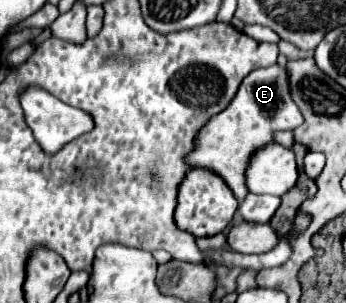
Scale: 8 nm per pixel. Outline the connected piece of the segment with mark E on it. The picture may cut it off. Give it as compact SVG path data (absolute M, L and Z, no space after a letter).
M276 63L270 67L256 69L242 81L234 101L222 113L214 115L206 123L206 129L198 133L194 151L188 155L188 163L190 167L206 167L222 175L228 187L234 191L236 199L244 201L250 193L246 187L246 169L250 157L258 149L274 143L276 131L296 129L298 125L302 125L302 121L304 117L290 97L290 79L286 67Z

